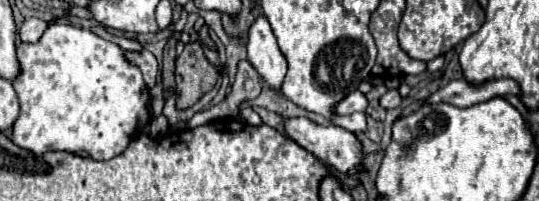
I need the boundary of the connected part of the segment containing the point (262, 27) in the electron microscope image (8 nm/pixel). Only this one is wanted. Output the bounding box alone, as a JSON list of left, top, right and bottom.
[247,16,287,90]

